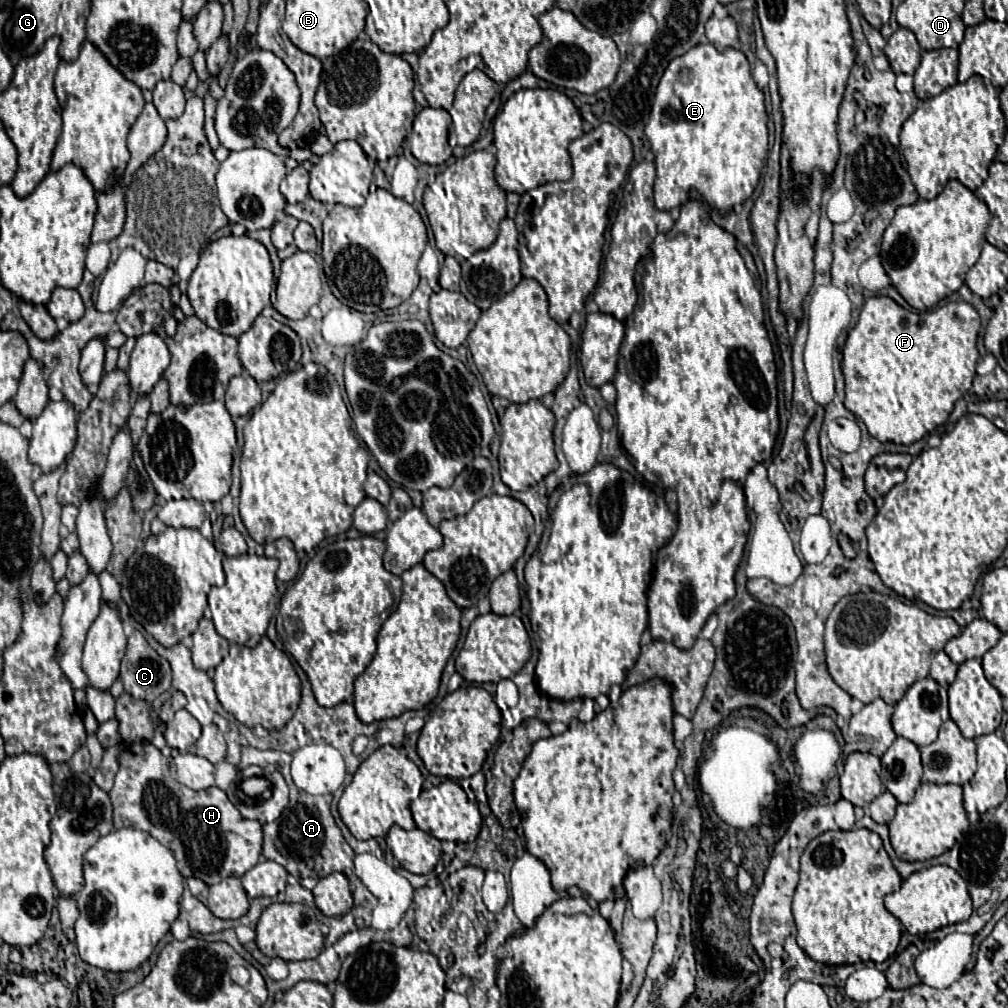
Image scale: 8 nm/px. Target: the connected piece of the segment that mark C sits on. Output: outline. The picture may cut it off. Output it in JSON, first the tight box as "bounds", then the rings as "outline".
{"bounds":[121,631,171,701],"outline":[[[133,631],[127,639],[121,681],[131,697],[143,701],[153,701],[171,687],[171,667],[167,659],[157,655],[139,631]]]}

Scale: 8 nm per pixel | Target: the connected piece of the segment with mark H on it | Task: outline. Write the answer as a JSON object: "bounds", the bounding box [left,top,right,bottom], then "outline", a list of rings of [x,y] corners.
{"bounds":[109,743,261,885],"outline":[[[119,743],[119,771],[109,791],[113,803],[113,827],[133,827],[151,833],[177,859],[183,877],[197,877],[207,885],[233,875],[241,877],[261,857],[261,823],[241,817],[219,787],[193,791],[171,779],[169,761],[153,743]]]}

